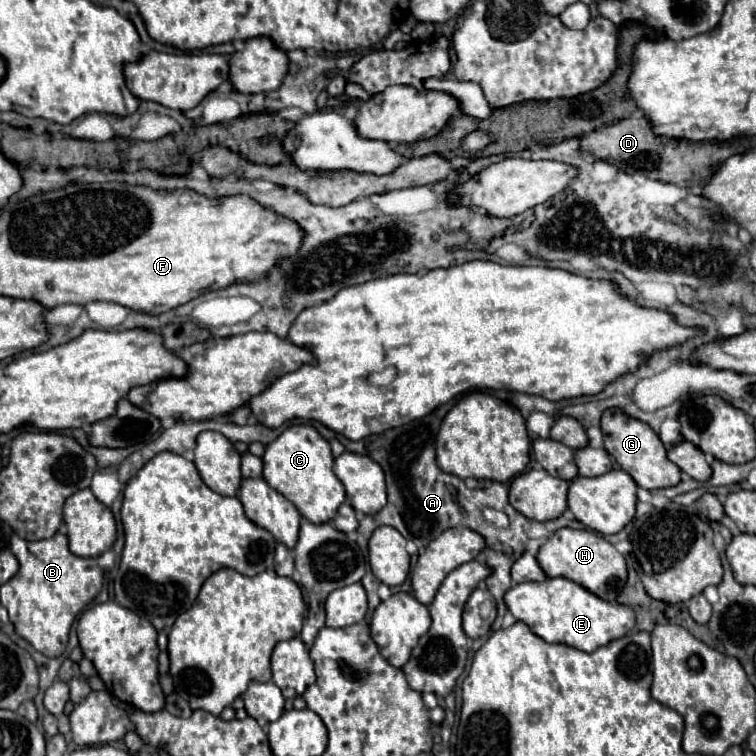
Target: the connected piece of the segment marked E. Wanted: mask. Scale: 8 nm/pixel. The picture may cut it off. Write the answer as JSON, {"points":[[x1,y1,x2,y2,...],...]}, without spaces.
{"points":[[549,577,541,583,519,583,507,591,505,603,517,621,527,623,529,629,547,643,565,643,587,653,627,635,635,627,635,611,629,605,603,601,565,577]]}

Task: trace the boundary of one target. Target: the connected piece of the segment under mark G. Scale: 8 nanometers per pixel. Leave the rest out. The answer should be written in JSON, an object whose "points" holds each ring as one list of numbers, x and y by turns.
{"points":[[613,407,603,413,601,431,603,431,607,453,621,465,623,471,627,471,633,477,633,481,639,487,651,491,651,489,673,487,681,481,681,469,667,459,661,439,657,437,655,431,651,431,651,427,647,423,629,417,619,407]]}

